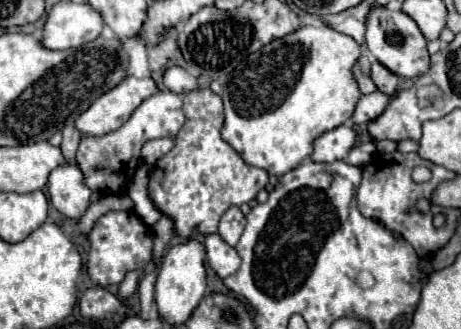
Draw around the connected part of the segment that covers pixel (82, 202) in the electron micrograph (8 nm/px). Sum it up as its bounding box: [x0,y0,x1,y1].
[47,162,91,220]

